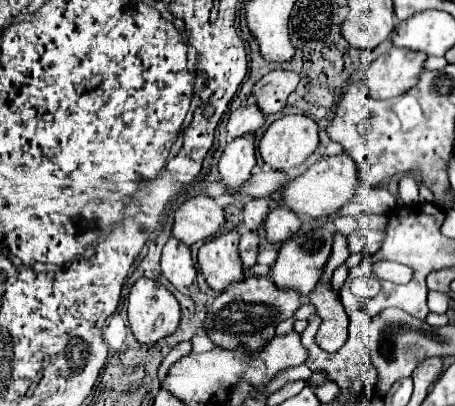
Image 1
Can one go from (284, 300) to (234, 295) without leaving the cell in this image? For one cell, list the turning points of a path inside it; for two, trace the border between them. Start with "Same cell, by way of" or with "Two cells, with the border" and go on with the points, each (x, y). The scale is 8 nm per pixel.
Same cell, by way of (259, 295)

